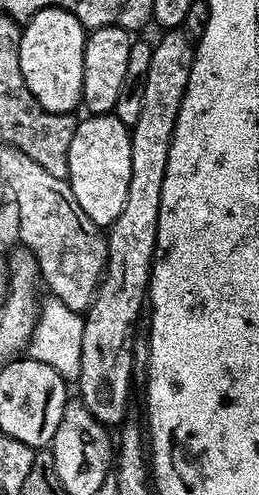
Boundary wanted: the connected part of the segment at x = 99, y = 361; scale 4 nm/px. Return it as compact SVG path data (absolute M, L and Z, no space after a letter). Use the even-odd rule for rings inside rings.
M167 32L164 38L154 43L149 60L149 76L145 80L145 96L141 103L141 117L137 124L130 127L131 132L131 171L129 172L129 196L125 196L125 208L121 216L113 220L106 231L107 267L91 307L85 311L83 331L81 332L81 372L77 379L78 397L83 406L93 412L102 426L115 428L128 417L127 397L131 394L131 374L135 370L135 325L139 322L139 313L144 313L151 285L151 263L155 261L157 244L157 224L161 212L161 184L165 184L165 164L169 164L169 148L181 112L181 100L189 84L189 72L195 59L195 46L192 39L183 32Z

